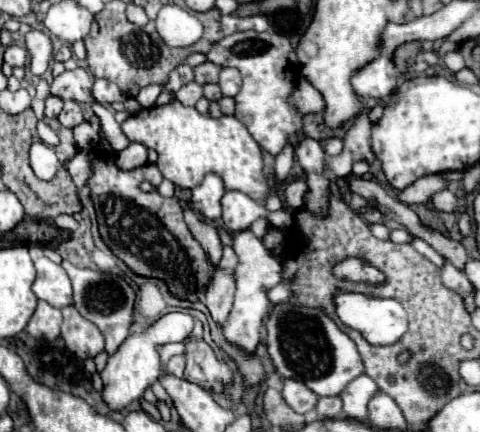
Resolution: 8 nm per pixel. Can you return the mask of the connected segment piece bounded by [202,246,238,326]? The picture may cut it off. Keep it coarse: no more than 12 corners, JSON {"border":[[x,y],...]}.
{"border":[[232,248],[224,256],[202,302],[216,324],[228,320],[234,298]]}

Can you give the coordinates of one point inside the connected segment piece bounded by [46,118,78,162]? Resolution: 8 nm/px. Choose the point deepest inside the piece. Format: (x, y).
(67, 148)

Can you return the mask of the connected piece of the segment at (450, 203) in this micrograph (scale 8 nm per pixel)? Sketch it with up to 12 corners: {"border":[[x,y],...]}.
{"border":[[450,190],[432,196],[432,204],[440,212],[456,208],[456,196]]}

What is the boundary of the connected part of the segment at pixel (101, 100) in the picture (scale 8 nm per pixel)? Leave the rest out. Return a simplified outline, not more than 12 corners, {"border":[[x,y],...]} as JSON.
{"border":[[96,80],[92,96],[98,104],[124,102],[126,94],[108,80]]}

